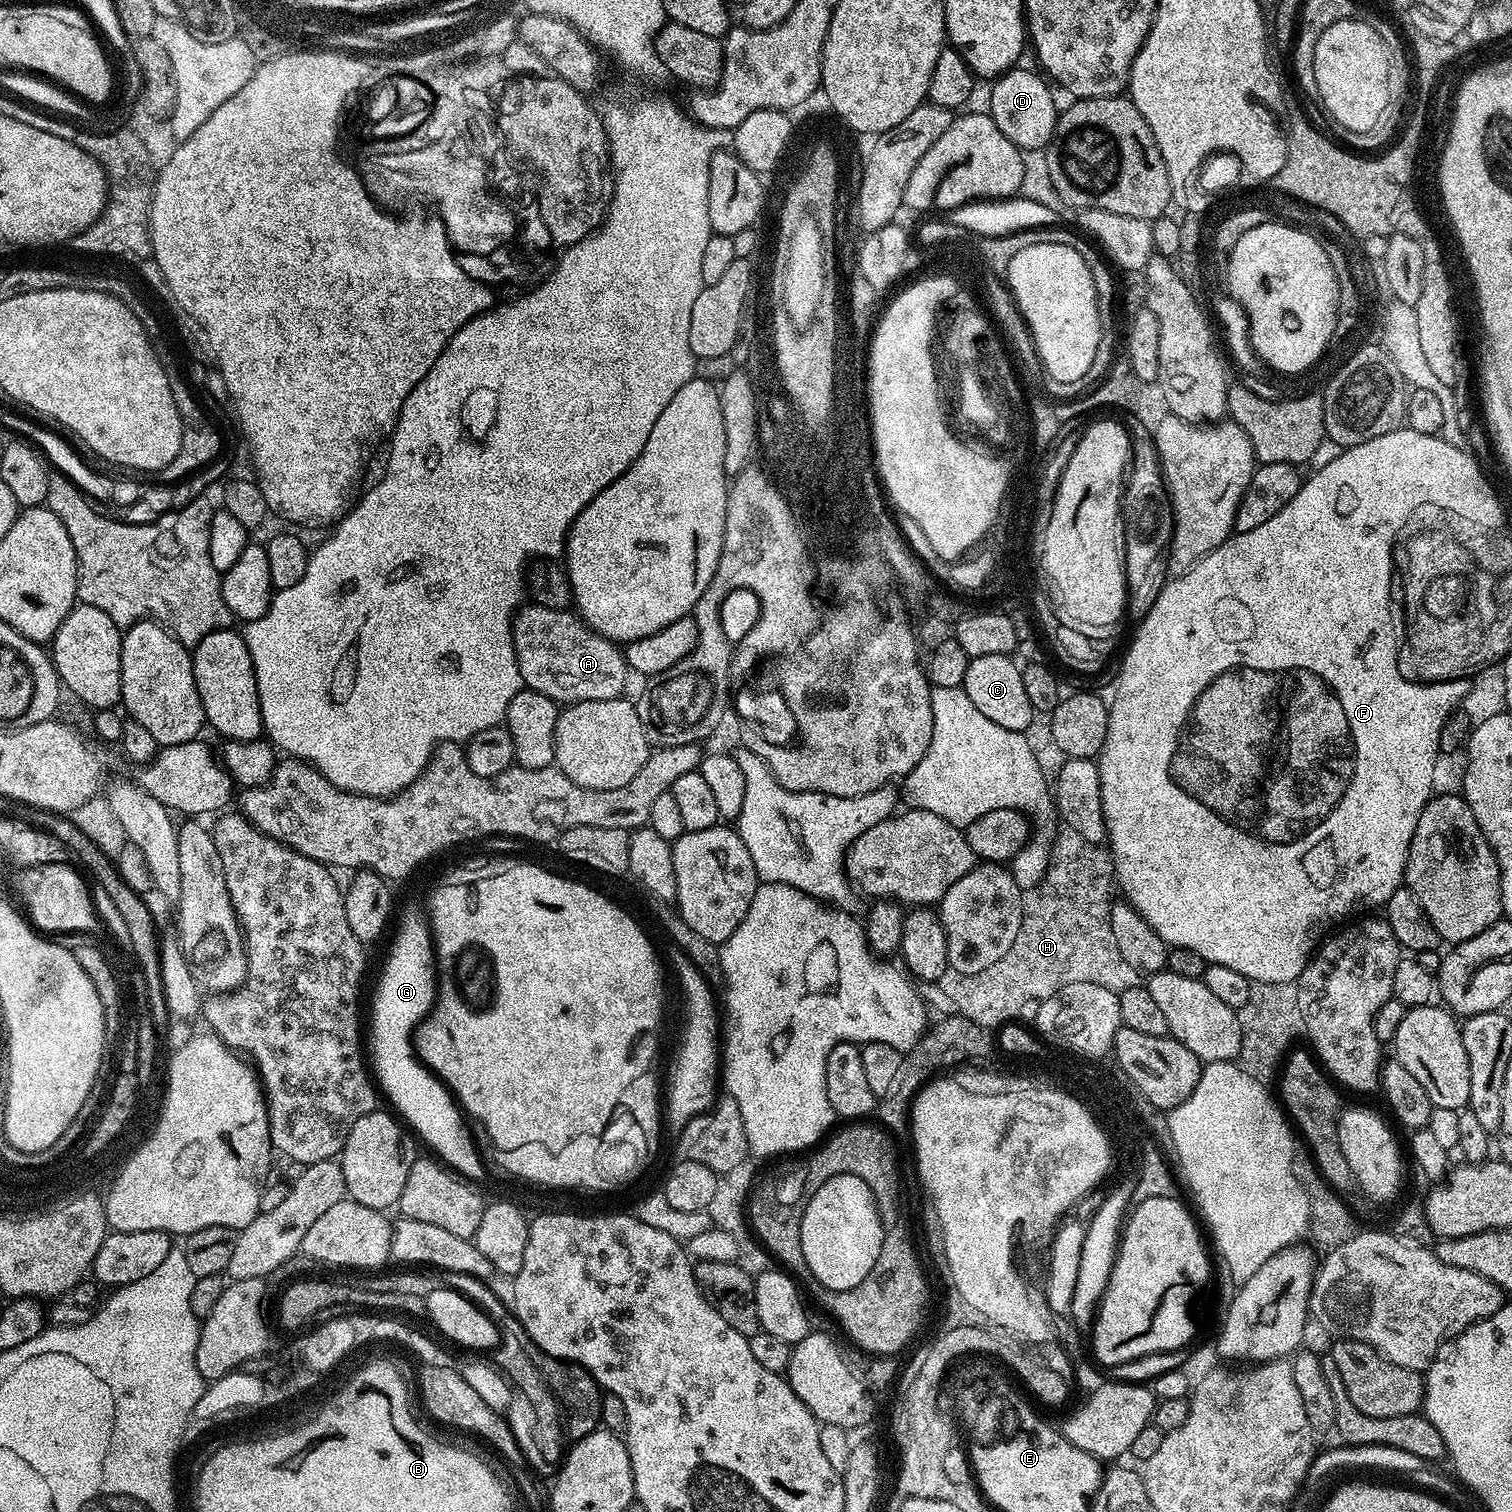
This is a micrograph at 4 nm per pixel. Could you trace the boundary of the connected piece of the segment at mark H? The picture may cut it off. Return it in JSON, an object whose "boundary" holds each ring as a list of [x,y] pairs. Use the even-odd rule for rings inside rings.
{"boundary":[[[1060,826],[1052,837],[1052,857],[1043,882],[1024,901],[1024,917],[1021,930],[1006,954],[992,966],[969,976],[957,975],[949,970],[938,981],[940,992],[953,1004],[955,1011],[970,1022],[989,1030],[1015,1021],[1024,1004],[1050,998],[1062,986],[1070,982],[1094,982],[1104,984],[1106,990],[1119,994],[1141,983],[1142,976],[1122,958],[1118,943],[1114,942],[1111,929],[1111,908],[1114,903],[1114,873],[1112,858],[1107,847],[1090,842],[1075,830]]]}

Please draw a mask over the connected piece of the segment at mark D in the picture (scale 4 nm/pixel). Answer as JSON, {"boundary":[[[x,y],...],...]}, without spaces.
{"boundary":[[[1024,67],[1012,68],[991,81],[992,93],[988,96],[986,111],[998,130],[1002,130],[1002,134],[1006,134],[1006,138],[1010,138],[1016,148],[1028,154],[1036,151],[1039,153],[1047,149],[1048,143],[1052,141],[1058,107],[1056,108],[1056,100],[1048,89],[1049,81],[1039,71],[1031,72]]]}

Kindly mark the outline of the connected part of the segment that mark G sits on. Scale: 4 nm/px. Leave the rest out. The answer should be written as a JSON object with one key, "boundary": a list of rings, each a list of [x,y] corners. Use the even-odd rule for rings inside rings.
{"boundary":[[[408,904],[400,912],[400,926],[376,984],[376,997],[372,1000],[370,1064],[379,1087],[382,1092],[384,1087],[385,1094],[392,1099],[391,1107],[403,1117],[407,1127],[413,1133],[416,1131],[415,1135],[421,1141],[424,1139],[449,1169],[455,1170],[469,1182],[477,1182],[476,1180],[484,1176],[484,1164],[476,1153],[476,1144],[472,1141],[467,1126],[464,1125],[465,1117],[452,1093],[421,1063],[414,1051],[416,1027],[428,1015],[435,999],[431,925],[428,924],[425,909],[421,905],[418,907]]]}

